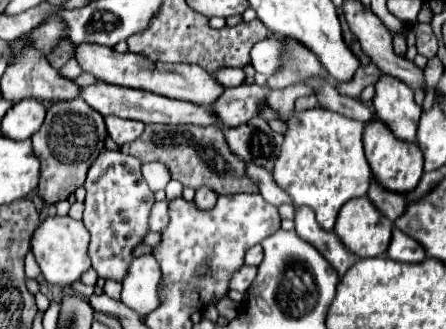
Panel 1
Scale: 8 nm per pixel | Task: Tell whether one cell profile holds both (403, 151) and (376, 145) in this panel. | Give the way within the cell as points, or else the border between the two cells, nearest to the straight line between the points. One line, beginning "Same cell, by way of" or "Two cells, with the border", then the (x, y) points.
Same cell, by way of (390, 153)

